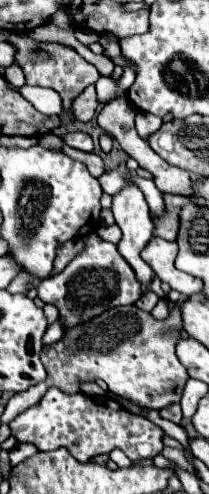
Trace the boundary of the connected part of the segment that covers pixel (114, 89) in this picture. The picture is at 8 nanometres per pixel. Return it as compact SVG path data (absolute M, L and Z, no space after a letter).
M127 64L126 67L123 68L123 74L117 82L113 81L110 77L101 76L95 83L97 97L100 102L107 104L114 99L127 94L136 75Z

